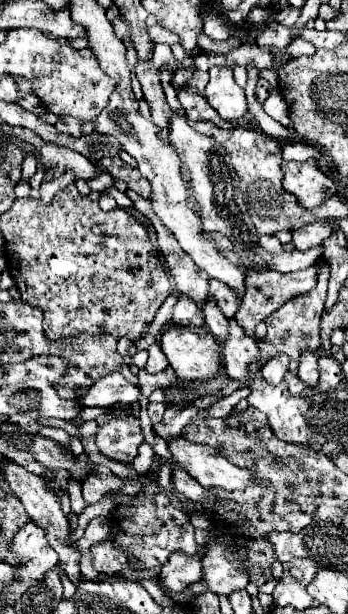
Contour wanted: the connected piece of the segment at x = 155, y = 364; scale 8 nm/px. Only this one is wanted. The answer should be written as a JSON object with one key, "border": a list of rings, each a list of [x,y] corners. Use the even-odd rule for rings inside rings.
{"border":[[[151,344],[149,346],[149,360],[147,360],[147,364],[145,364],[145,370],[149,372],[149,374],[155,374],[155,372],[161,372],[161,370],[165,370],[169,364],[167,364],[167,358],[165,358],[165,354],[161,352],[161,348],[157,346],[157,344]]]}

